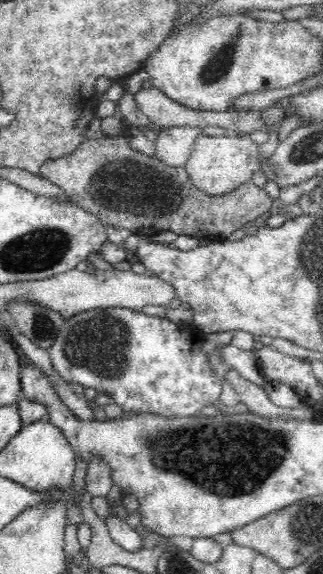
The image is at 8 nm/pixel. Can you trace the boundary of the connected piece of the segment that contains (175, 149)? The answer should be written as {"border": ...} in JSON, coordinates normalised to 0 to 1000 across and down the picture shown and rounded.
{"border":[[[570,220],[505,223],[486,230],[480,274],[533,291],[563,291],[585,275],[594,251],[625,235],[625,223]]]}

